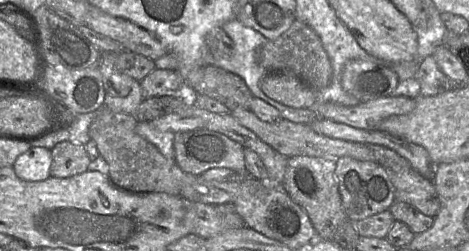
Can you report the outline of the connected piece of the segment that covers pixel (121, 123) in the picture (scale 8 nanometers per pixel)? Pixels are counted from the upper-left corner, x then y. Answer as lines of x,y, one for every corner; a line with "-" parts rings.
104,105
92,122
89,135
108,164
109,180
114,186
132,193
163,192
179,196
184,172
175,160
167,159
155,145
137,133
137,124
131,114
114,112

